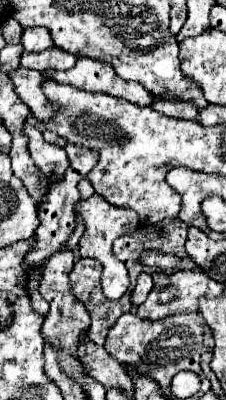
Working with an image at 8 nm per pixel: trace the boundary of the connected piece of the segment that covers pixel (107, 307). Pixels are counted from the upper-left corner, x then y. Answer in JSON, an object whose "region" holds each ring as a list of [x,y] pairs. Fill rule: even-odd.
{"region":[[[79,258],[69,274],[73,294],[85,304],[91,314],[91,326],[87,330],[89,340],[103,346],[107,332],[115,326],[121,314],[131,310],[129,292],[119,300],[109,300],[101,290],[101,270],[103,266],[97,260]]]}

